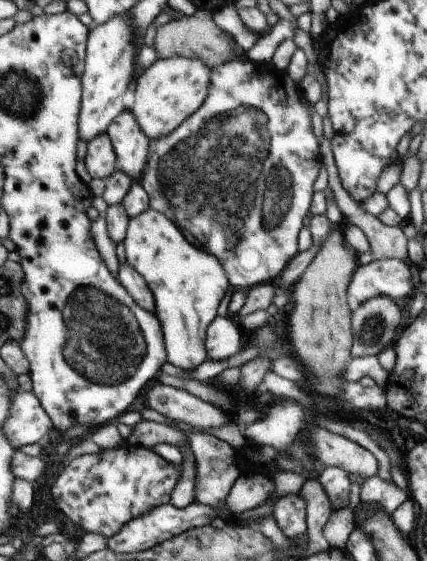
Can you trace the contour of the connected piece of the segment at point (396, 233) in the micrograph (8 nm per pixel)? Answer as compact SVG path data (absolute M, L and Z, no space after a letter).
M335 174L328 178L328 184L335 192L337 206L344 216L345 224L356 226L369 243L375 259L407 258L407 238L399 227L387 226L378 216L365 212L360 204L343 186L341 175Z

